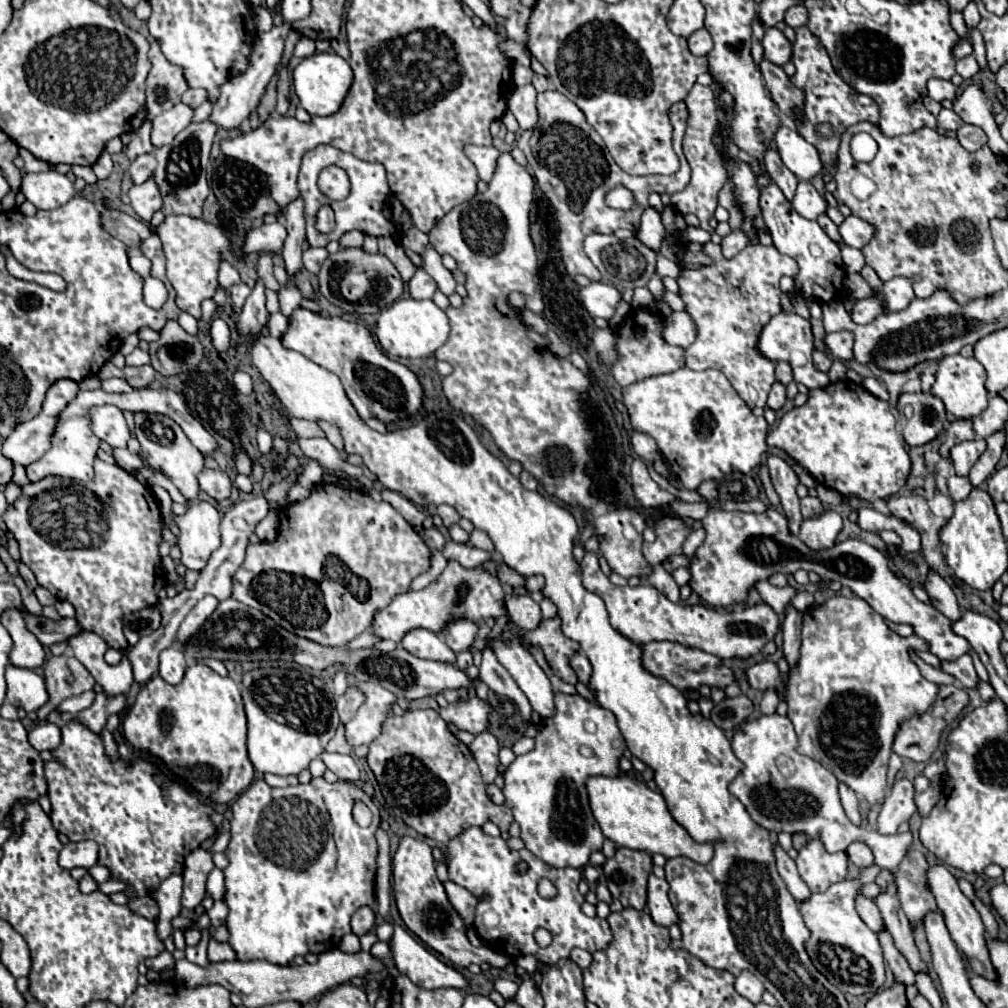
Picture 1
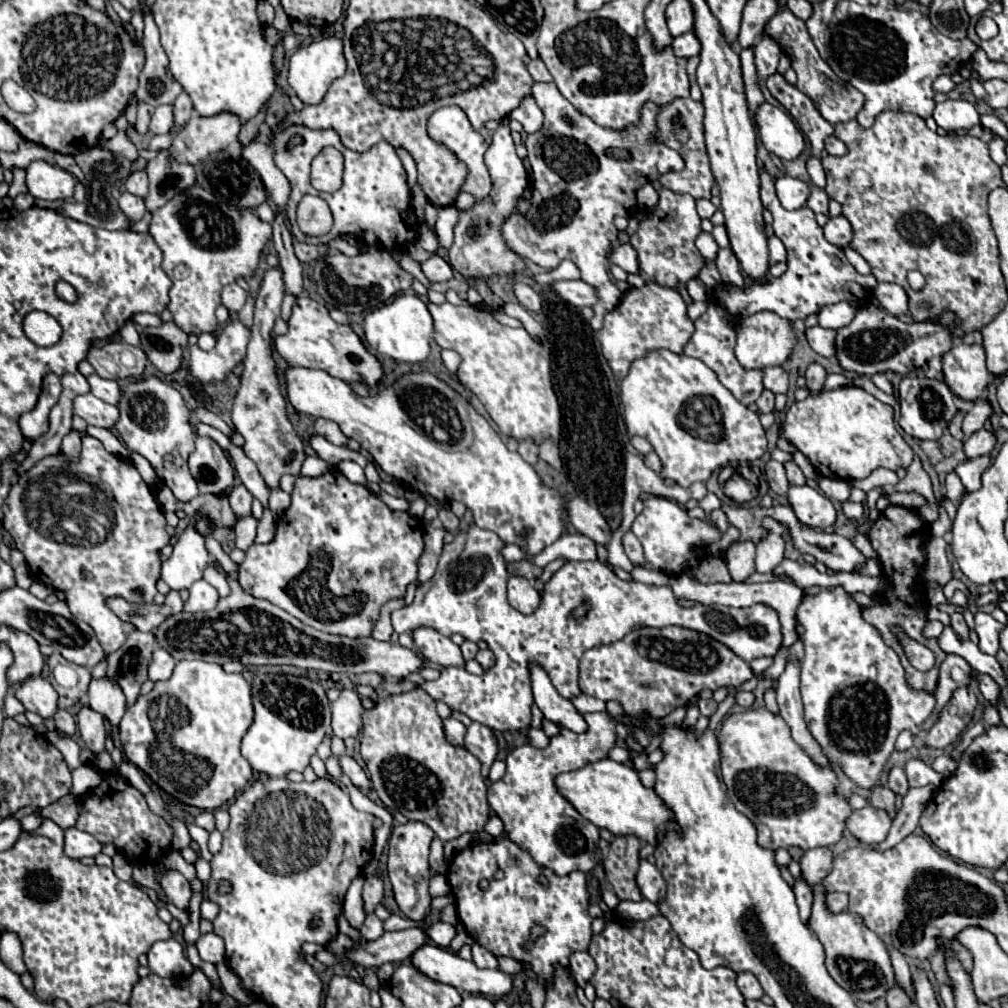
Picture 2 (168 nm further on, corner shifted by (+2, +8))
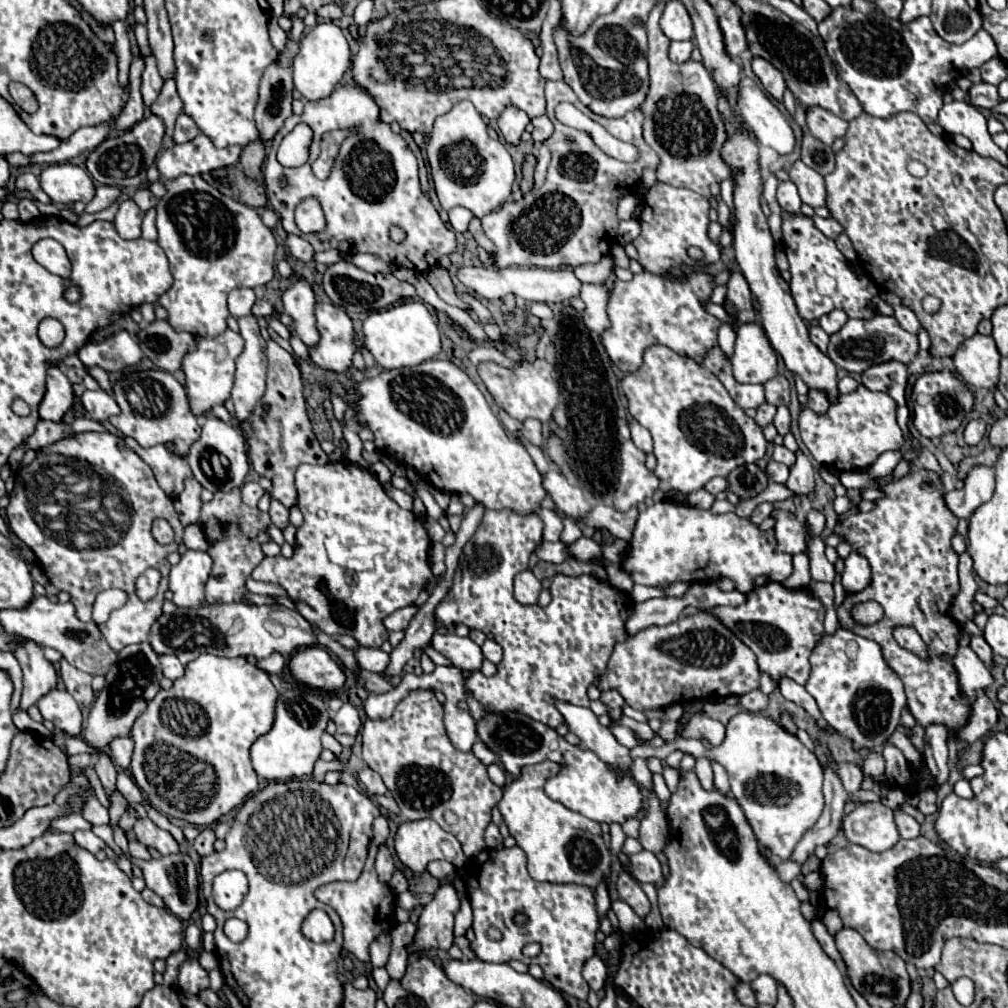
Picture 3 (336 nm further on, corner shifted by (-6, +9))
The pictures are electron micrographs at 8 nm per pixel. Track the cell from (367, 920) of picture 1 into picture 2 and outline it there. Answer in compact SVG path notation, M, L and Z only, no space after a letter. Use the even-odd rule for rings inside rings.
M365 876L363 900L365 900L367 914L373 912L375 906L383 900L383 878L381 876Z

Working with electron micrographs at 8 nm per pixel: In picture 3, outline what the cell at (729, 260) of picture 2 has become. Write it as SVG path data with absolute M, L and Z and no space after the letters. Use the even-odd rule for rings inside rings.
M731 269L731 277L727 283L727 299L731 303L735 303L735 307L741 311L737 315L739 323L755 321L755 313L751 307L751 291L749 291L749 285L745 283L745 277L741 275L739 269Z

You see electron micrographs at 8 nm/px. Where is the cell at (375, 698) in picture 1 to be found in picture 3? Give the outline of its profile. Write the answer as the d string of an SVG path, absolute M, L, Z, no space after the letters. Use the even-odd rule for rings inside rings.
M343 703L343 707L333 717L333 723L336 725L337 733L347 733L347 735L357 735L361 727L359 713L351 703Z

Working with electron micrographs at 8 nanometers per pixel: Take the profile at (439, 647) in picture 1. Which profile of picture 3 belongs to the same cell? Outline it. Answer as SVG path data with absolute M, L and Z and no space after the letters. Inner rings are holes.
M433 633L431 645L459 669L473 671L483 663L481 647L475 645L469 637L459 637L455 633Z

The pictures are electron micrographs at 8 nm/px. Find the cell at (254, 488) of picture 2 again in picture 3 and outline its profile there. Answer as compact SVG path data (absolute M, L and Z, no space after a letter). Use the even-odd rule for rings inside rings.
M271 497L271 507L269 507L269 515L271 515L271 521L283 529L287 523L289 523L289 509L283 505L283 503L277 503L277 499Z

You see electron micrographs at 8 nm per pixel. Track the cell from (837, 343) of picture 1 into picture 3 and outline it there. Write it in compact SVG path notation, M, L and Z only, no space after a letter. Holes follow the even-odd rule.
M811 325L809 327L809 337L811 341L819 347L819 351L827 353L827 345L829 345L829 335L819 327L819 325Z

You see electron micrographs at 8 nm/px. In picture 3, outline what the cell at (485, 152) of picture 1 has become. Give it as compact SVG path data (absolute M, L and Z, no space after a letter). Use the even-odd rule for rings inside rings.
M469 101L457 103L451 111L435 119L427 143L427 157L443 209L461 205L473 215L483 217L497 211L511 193L515 179L513 159L501 141L489 137L483 117Z

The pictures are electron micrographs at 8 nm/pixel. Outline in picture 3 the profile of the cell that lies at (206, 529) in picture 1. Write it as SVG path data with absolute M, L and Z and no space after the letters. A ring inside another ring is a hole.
M187 549L177 565L171 567L169 589L173 591L173 603L177 607L197 609L203 603L203 587L209 579L213 559L207 551Z

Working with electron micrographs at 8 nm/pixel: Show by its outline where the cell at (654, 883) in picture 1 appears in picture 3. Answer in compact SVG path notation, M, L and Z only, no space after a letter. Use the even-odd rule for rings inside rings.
M641 851L631 855L631 869L639 883L651 883L655 887L661 887L665 883L663 867L651 851Z

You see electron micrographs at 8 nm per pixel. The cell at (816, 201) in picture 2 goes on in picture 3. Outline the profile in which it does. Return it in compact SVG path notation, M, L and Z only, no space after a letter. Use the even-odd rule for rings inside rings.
M797 161L797 163L793 163L793 167L789 171L789 177L797 185L803 203L807 203L815 209L825 205L825 199L827 199L825 181L817 171L807 167L803 161Z

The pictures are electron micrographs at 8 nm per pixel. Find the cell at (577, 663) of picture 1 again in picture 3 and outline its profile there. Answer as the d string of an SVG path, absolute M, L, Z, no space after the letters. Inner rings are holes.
M707 611L685 617L685 625L675 621L663 627L647 627L625 643L617 643L607 663L605 673L597 679L601 691L615 689L627 705L645 713L649 709L665 711L669 705L707 699L707 697L729 697L745 695L759 687L759 667L753 651L741 643L727 627L723 627ZM685 629L685 633L683 633ZM701 631L701 643L699 643ZM715 635L717 635L717 657L715 657ZM701 645L701 659L699 659ZM717 659L717 665L715 665Z

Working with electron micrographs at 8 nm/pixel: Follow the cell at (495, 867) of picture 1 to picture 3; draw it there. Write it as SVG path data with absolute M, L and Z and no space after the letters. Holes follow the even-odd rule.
M513 845L513 847L505 847L505 849L483 849L479 855L475 855L473 859L467 861L467 865L463 867L463 873L467 873L465 877L465 885L467 885L467 895L473 907L473 931L475 931L475 941L471 943L471 949L477 953L477 957L481 961L487 963L507 963L509 959L519 959L525 963L531 963L531 959L527 959L521 953L521 947L525 943L537 941L541 943L541 955L533 957L533 963L537 963L543 973L549 973L549 983L575 997L585 1001L587 993L589 993L589 985L581 975L583 963L595 955L595 933L599 929L599 917L597 917L597 909L595 909L595 893L591 887L585 885L577 885L577 883L541 883L541 881L533 881L531 875L525 869L525 853ZM523 913L527 915L527 921L517 923L515 915ZM489 927L497 927L501 931L501 939L495 941L487 935Z

